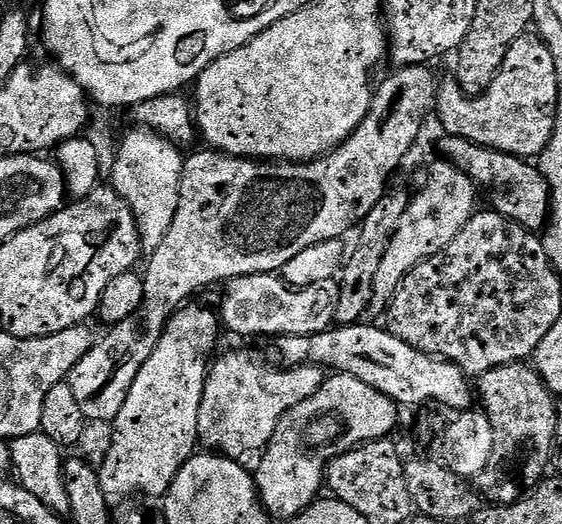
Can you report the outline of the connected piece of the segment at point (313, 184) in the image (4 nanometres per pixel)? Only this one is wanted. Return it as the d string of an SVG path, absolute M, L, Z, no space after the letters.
M428 65L423 66L403 66L394 69L390 78L385 78L375 90L375 96L369 105L367 116L363 116L363 120L359 124L359 128L355 128L355 132L351 132L351 136L343 144L339 144L329 154L323 154L320 158L310 158L307 162L274 162L272 160L258 160L255 158L233 158L229 154L220 153L212 148L201 148L198 154L189 154L185 160L183 168L183 176L179 184L179 208L175 212L175 218L171 220L171 228L167 228L167 236L163 236L163 244L159 244L159 248L155 248L144 263L143 269L143 300L139 304L139 308L133 314L127 316L125 320L119 320L118 323L110 325L105 331L106 334L96 339L93 347L87 352L87 356L83 356L75 368L71 370L66 382L74 393L75 400L79 403L86 421L112 423L112 420L119 414L119 409L123 406L123 402L127 398L127 392L134 383L135 376L138 375L139 368L147 362L151 356L151 352L155 352L155 344L159 344L159 336L164 332L165 326L169 323L171 317L176 310L186 305L187 300L192 294L200 292L204 286L209 286L212 282L218 284L224 283L230 278L238 278L239 276L247 276L248 274L272 274L280 272L287 264L287 260L299 256L299 252L303 252L303 248L311 248L315 244L323 244L327 240L335 238L344 239L345 233L352 231L360 226L362 220L367 216L367 212L371 212L371 208L375 208L375 204L379 202L382 195L387 192L390 185L389 177L396 172L401 166L401 161L408 156L413 150L413 145L417 142L417 137L421 134L421 129L425 126L425 121L431 118L437 105L437 87L439 78L432 74Z

